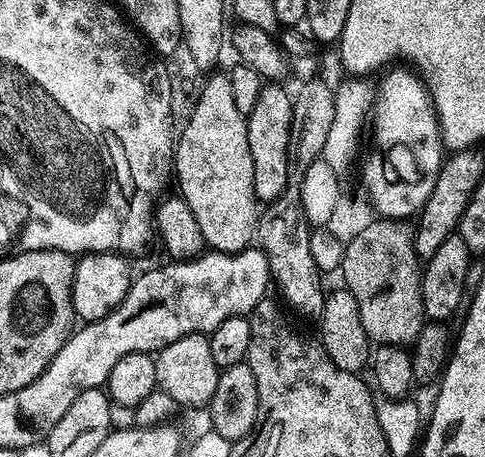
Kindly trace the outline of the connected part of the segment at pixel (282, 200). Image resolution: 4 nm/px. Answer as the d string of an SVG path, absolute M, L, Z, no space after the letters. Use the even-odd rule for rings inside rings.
M321 79L305 82L293 93L291 136L288 141L287 189L258 214L255 241L268 261L270 278L283 295L282 300L305 317L318 318L325 304L325 291L319 288L321 272L312 260L310 224L302 213L302 181L307 165L322 156L327 133L335 117L336 92Z

